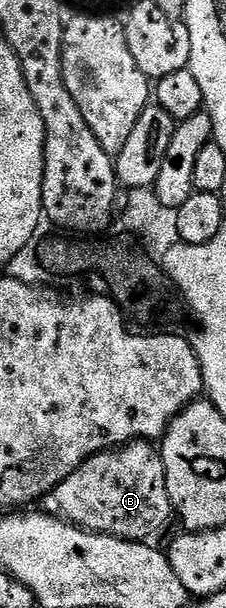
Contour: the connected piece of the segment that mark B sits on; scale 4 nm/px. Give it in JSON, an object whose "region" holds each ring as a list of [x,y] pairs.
{"region":[[[131,440],[112,450],[102,450],[80,464],[52,492],[53,509],[57,517],[73,522],[84,530],[94,530],[97,534],[111,534],[129,542],[150,540],[150,537],[172,518],[172,507],[168,496],[168,484],[164,476],[164,460],[159,447],[150,440]]]}

